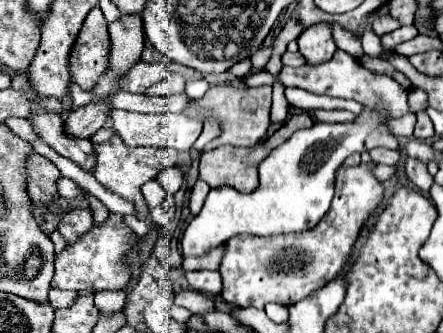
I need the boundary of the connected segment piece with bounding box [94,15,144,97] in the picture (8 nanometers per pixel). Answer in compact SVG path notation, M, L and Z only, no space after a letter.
M120 15L114 23L108 25L112 51L110 51L110 69L100 79L94 93L106 97L118 91L118 79L140 59L144 49L144 31L140 15Z

